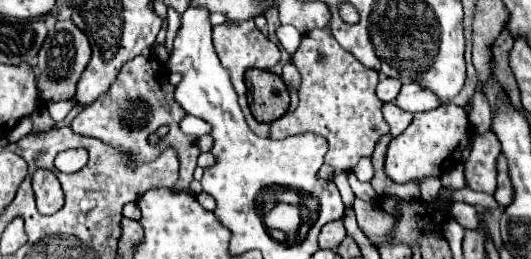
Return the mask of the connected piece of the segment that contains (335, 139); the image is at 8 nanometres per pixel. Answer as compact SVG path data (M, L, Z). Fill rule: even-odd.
M328 29L306 33L292 55L292 63L302 77L298 87L298 107L270 123L270 139L286 139L298 133L322 135L328 141L324 163L336 171L352 171L362 157L372 155L376 141L388 133L388 125L380 111L382 101L374 93L378 71L364 67L354 55L344 51ZM318 53L326 55L322 63L318 63Z

